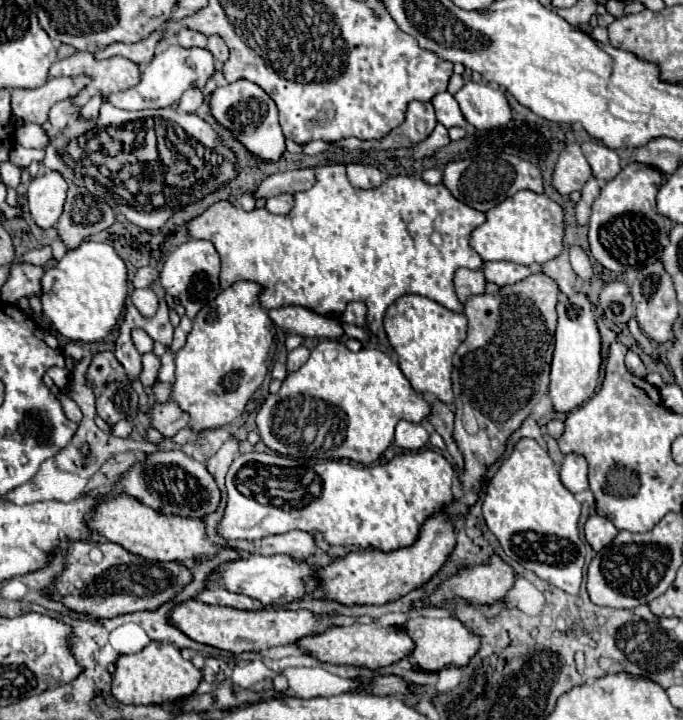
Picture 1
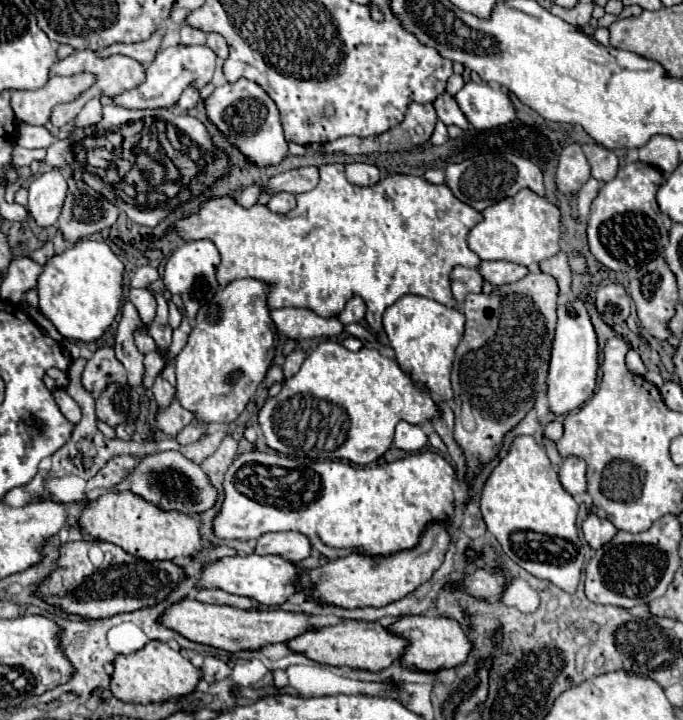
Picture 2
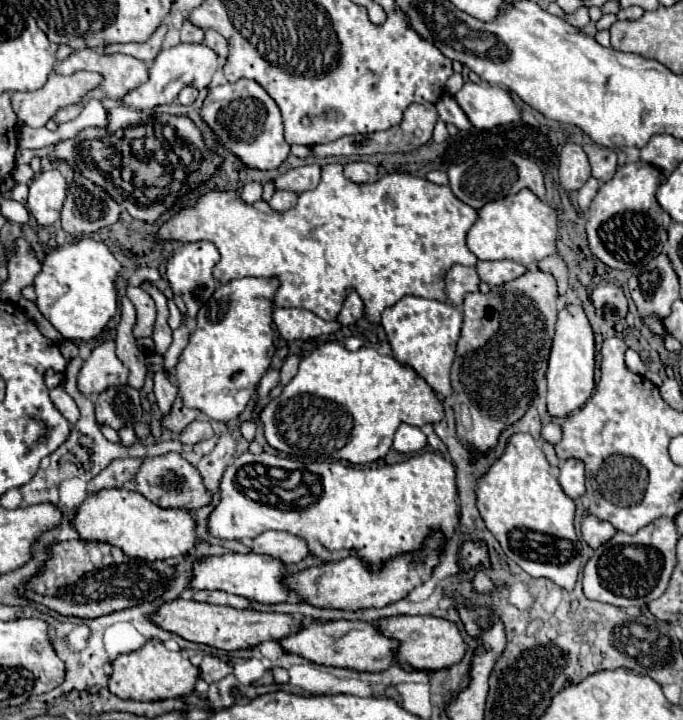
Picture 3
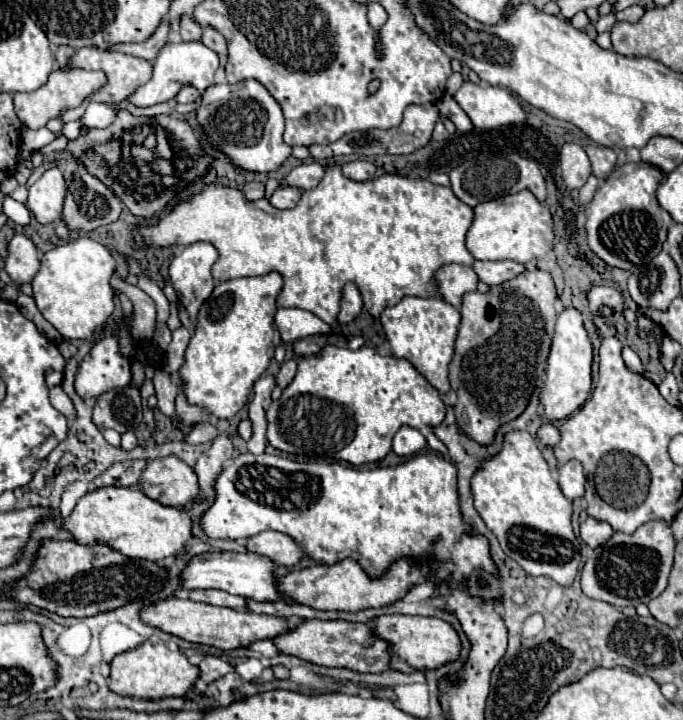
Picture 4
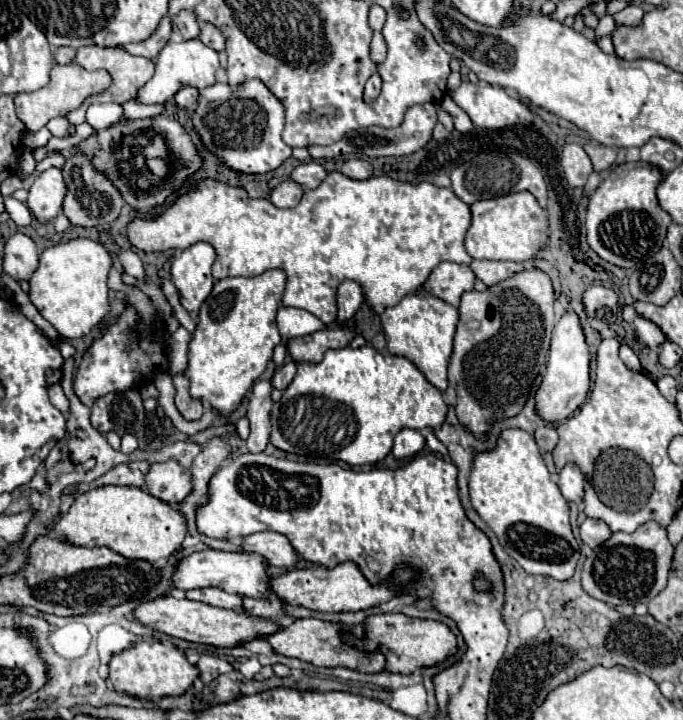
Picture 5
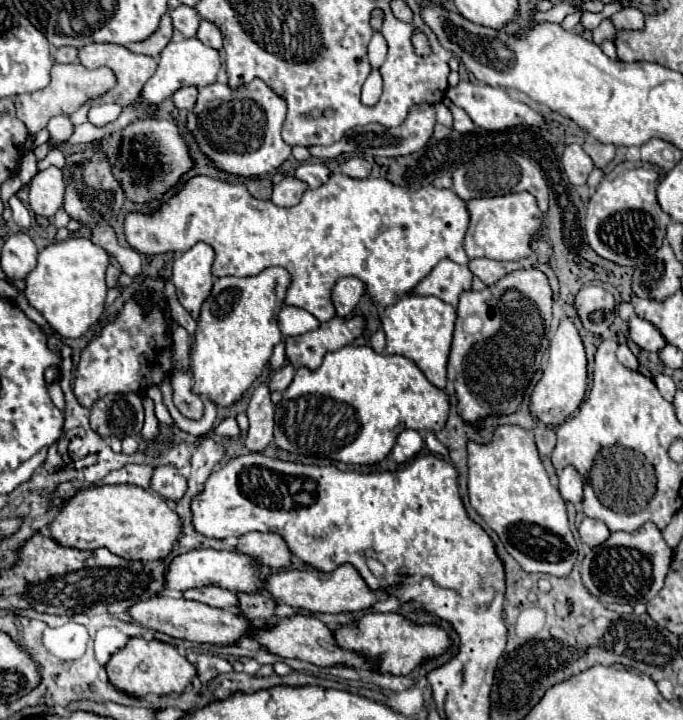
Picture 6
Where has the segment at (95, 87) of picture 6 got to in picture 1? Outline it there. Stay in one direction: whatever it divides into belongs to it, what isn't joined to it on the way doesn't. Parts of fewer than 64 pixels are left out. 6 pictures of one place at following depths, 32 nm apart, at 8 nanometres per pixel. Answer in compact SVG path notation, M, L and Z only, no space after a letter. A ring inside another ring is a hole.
M88 76L50 78L34 90L12 90L12 112L16 118L32 124L44 124L50 108L60 100L72 100L88 86Z

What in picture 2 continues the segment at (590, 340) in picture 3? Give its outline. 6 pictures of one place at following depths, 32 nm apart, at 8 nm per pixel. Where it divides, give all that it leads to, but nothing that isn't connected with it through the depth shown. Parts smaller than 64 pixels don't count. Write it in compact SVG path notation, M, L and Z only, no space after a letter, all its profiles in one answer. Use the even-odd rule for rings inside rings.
M582 300L564 302L558 308L558 324L556 336L552 344L552 358L548 368L548 402L550 412L562 416L580 408L596 388L596 370L598 370L598 342L596 332L586 312L586 304Z

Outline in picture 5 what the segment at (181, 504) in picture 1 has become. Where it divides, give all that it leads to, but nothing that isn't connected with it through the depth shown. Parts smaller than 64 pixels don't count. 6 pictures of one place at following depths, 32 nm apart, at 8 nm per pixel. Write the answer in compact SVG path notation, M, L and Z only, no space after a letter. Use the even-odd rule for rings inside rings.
M168 460L164 464L150 466L150 472L146 476L146 490L152 496L156 496L164 502L178 504L186 498L190 488L192 488L190 476L184 472L184 468L180 464Z

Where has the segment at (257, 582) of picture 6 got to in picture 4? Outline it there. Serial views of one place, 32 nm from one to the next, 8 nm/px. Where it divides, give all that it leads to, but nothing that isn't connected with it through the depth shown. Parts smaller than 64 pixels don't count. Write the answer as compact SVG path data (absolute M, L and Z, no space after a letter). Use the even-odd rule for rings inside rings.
M202 552L192 556L184 570L180 572L180 584L186 590L194 588L218 588L228 594L238 594L252 600L280 600L282 596L276 590L274 564L266 556L260 554L236 554L236 552Z

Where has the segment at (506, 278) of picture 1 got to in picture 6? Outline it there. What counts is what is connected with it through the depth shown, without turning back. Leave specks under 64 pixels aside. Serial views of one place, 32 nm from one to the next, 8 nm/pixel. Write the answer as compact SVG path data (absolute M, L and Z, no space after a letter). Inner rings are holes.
M478 258L478 260L470 260L468 268L486 286L490 286L496 280L500 280L502 276L506 276L508 272L514 272L514 270L518 270L522 266L518 262L500 262L500 260L490 260L490 258Z

